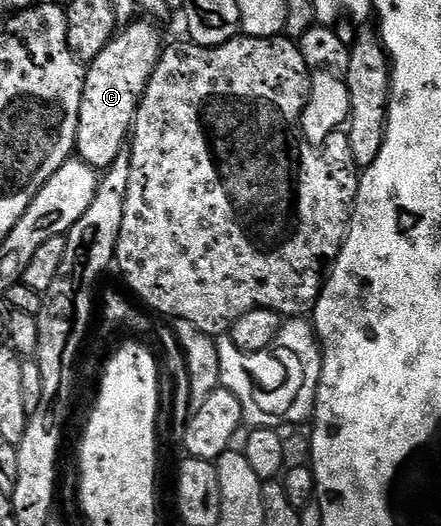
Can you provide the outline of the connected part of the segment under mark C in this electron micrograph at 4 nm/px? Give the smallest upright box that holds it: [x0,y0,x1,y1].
[76,20,163,171]

